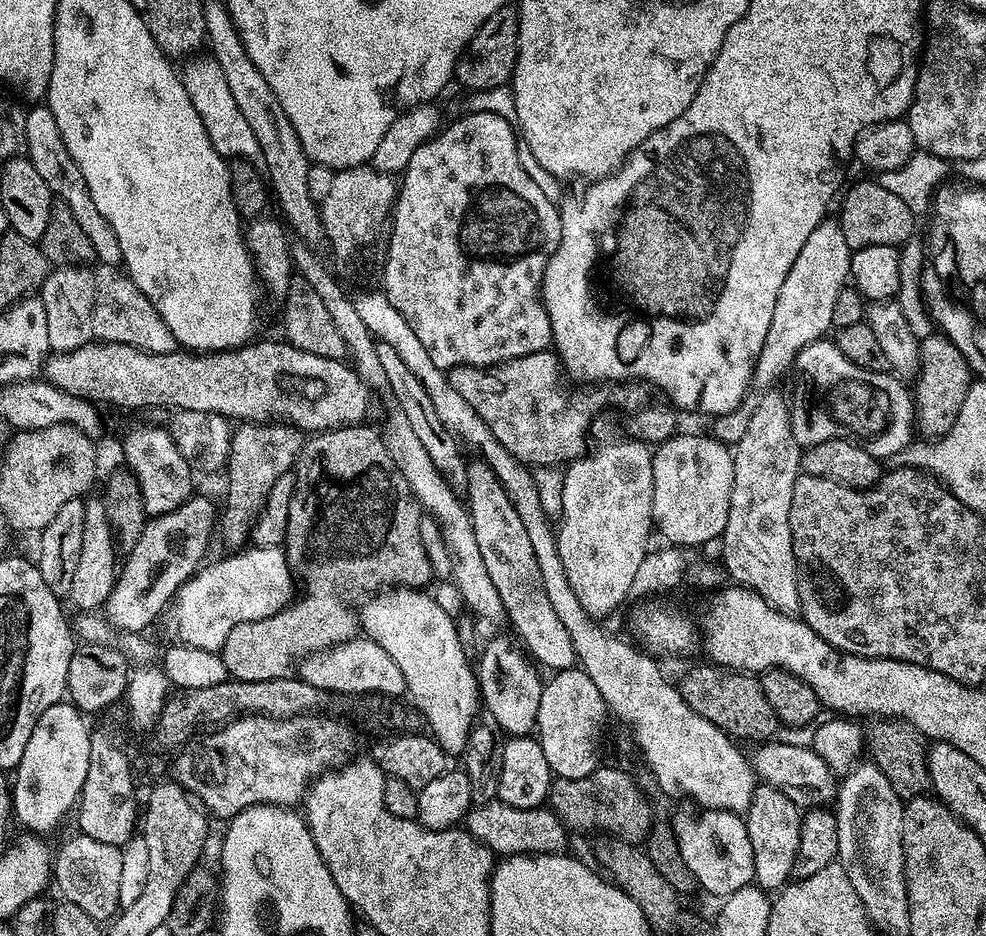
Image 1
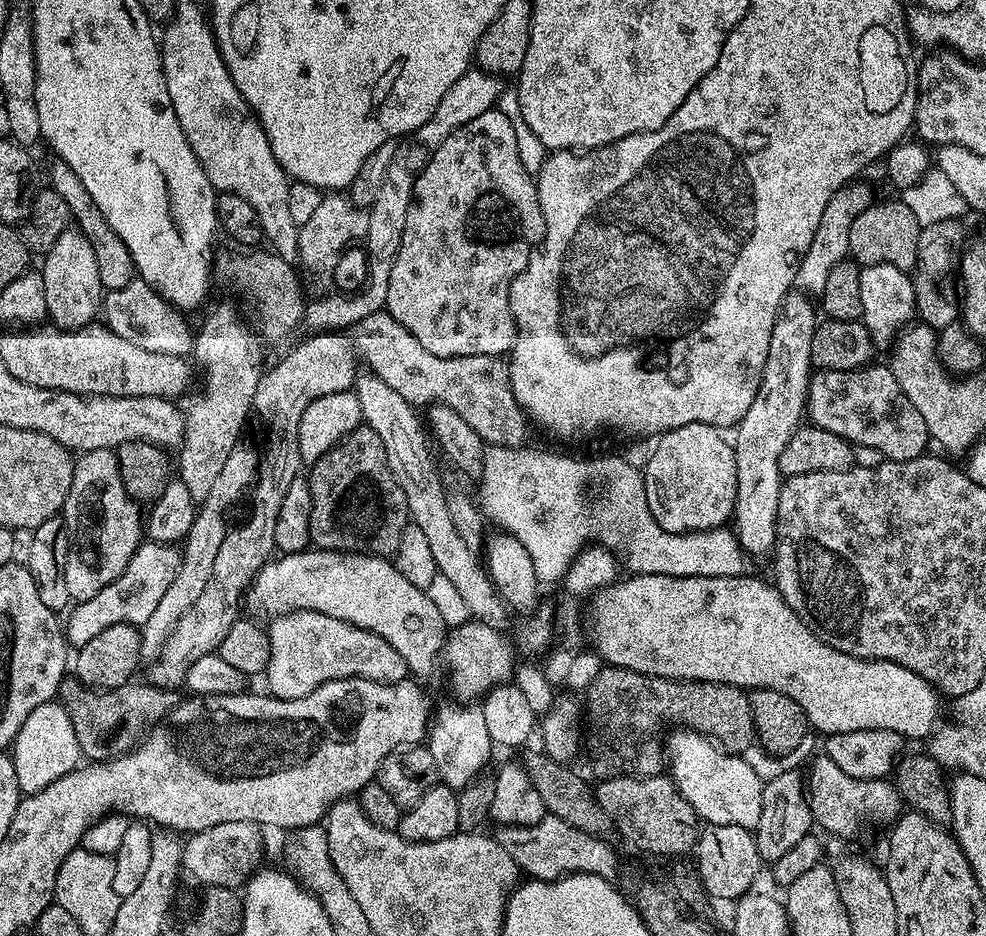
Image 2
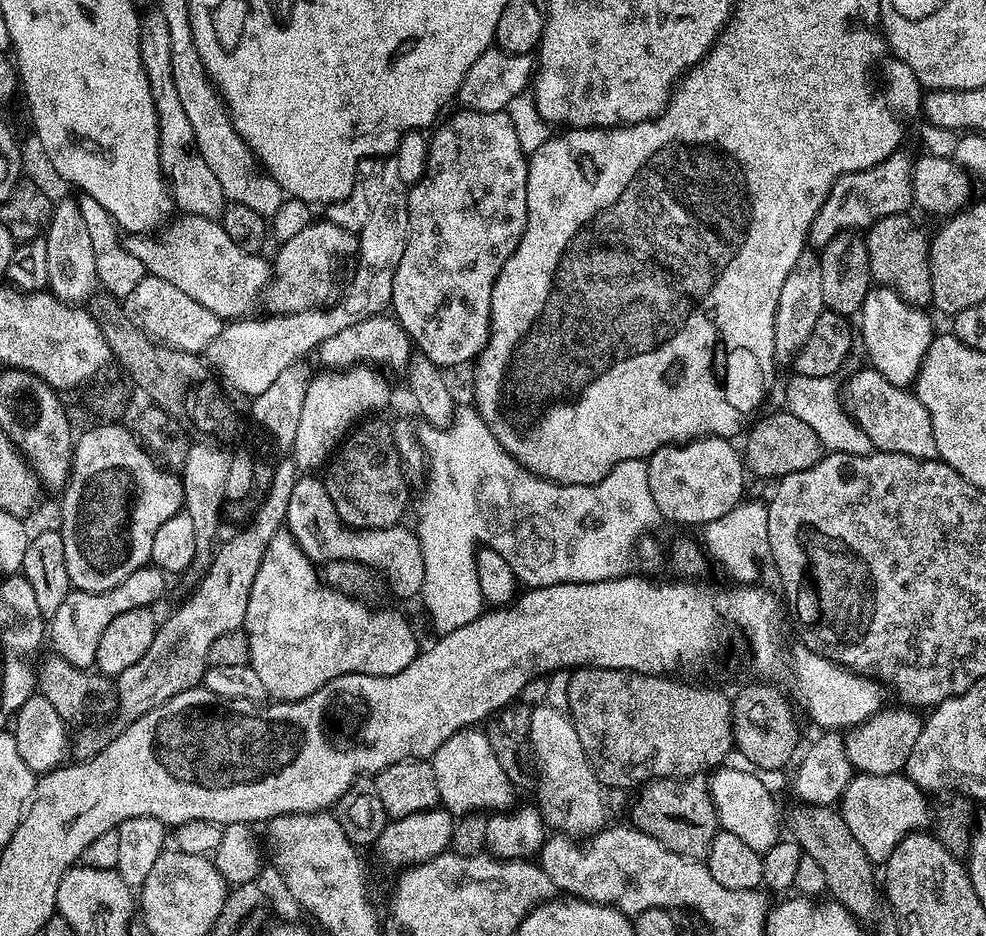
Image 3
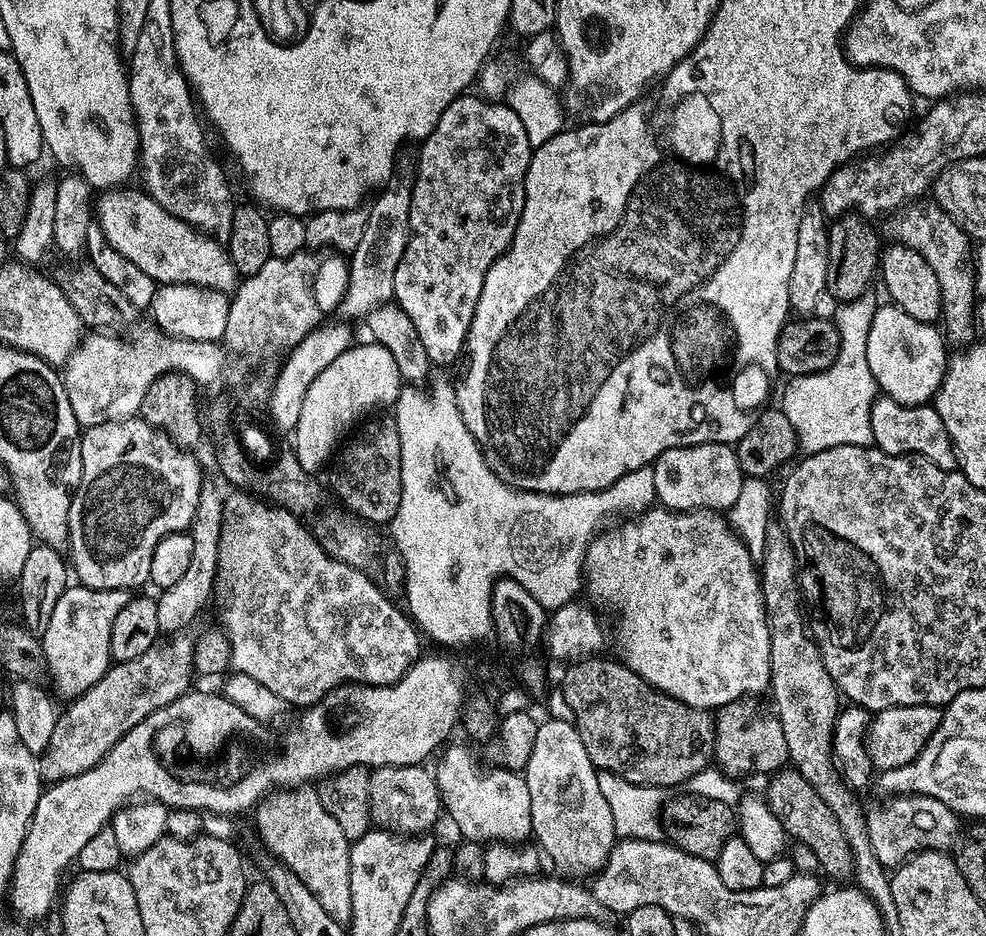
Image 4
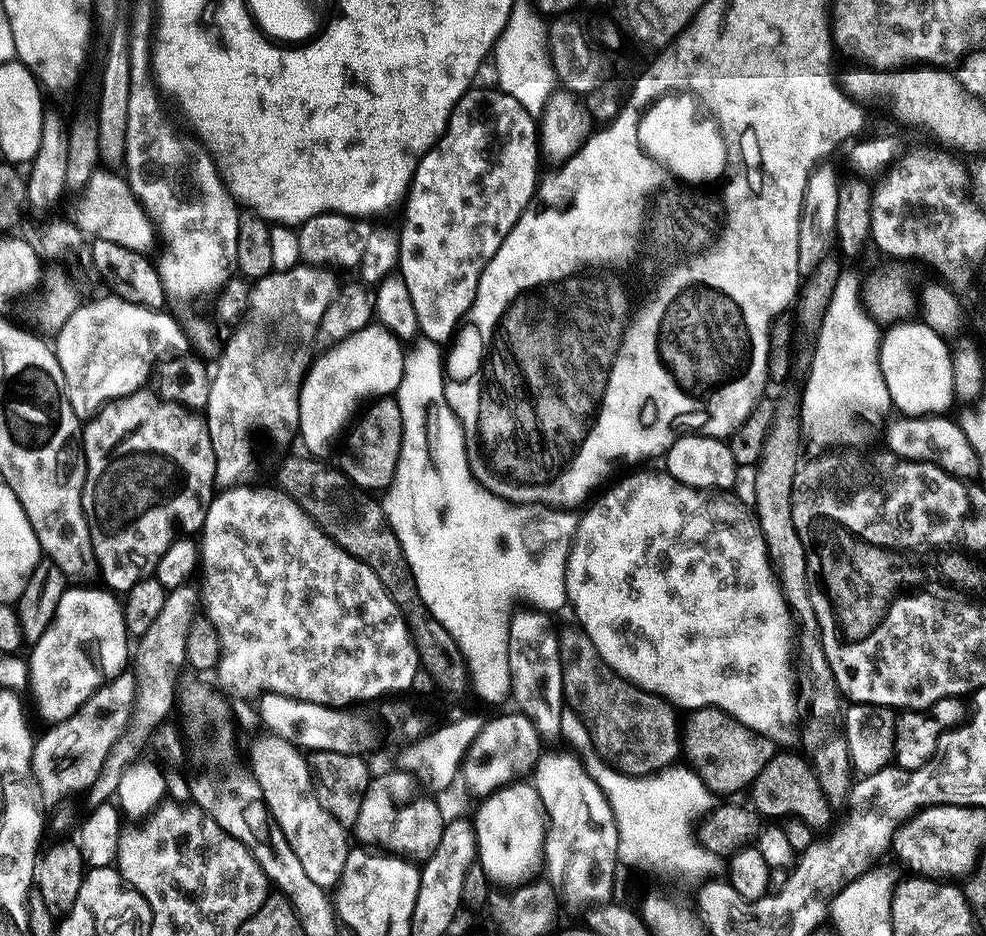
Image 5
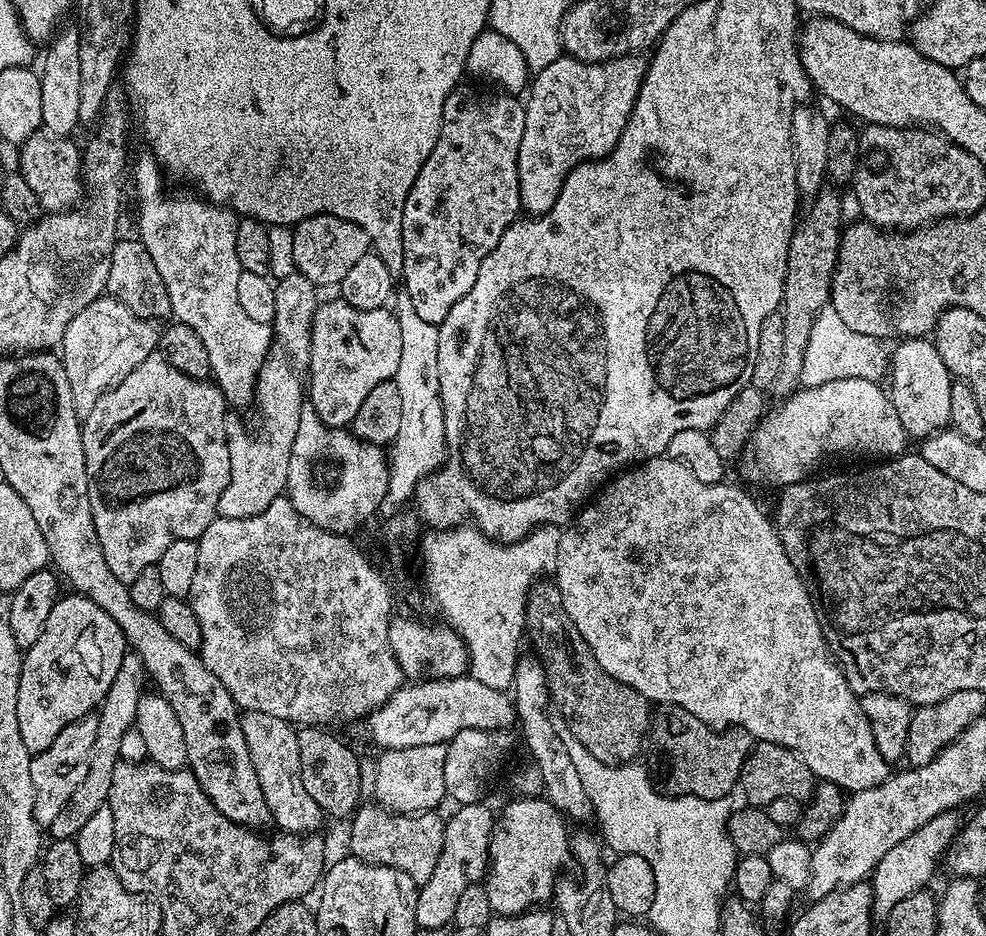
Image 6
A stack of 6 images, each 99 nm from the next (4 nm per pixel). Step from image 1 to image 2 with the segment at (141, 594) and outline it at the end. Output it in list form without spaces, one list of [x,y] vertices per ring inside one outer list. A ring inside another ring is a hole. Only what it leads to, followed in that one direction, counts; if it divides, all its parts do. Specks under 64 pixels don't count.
[[[142,542],[134,550],[130,562],[126,562],[126,570],[114,582],[110,582],[94,598],[81,600],[67,613],[68,640],[73,644],[73,649],[79,650],[90,642],[90,638],[102,634],[106,626],[119,624],[135,624],[143,626],[146,618],[158,607],[162,594],[174,582],[174,574],[178,574],[181,549],[170,544],[155,544]]]

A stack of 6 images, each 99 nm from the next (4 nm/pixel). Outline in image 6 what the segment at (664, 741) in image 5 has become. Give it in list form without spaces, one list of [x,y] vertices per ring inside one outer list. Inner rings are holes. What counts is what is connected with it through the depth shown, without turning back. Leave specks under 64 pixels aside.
[[[541,579],[529,590],[528,604],[524,608],[524,627],[527,639],[532,639],[532,644],[536,647],[535,655],[544,666],[551,703],[559,716],[565,720],[566,726],[570,726],[574,738],[578,738],[578,742],[582,742],[582,746],[586,746],[586,750],[590,750],[594,758],[604,760],[608,764],[635,761],[640,747],[643,746],[644,740],[646,744],[646,737],[650,732],[650,721],[654,716],[650,702],[638,690],[634,690],[634,686],[626,686],[626,682],[618,682],[618,678],[606,674],[606,670],[598,666],[598,658],[594,658],[594,650],[590,650],[586,638],[578,634],[578,626],[570,622],[562,606],[562,594],[551,579]]]

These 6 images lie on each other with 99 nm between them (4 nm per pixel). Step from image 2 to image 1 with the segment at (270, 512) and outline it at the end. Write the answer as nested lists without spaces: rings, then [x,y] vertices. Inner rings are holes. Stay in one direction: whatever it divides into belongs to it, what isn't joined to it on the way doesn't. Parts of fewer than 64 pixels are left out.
[[[244,422],[239,425],[233,431],[232,434],[232,442],[230,444],[230,450],[228,451],[228,463],[226,465],[226,473],[228,472],[228,497],[224,500],[224,508],[222,504],[222,511],[218,516],[218,532],[224,535],[224,540],[232,550],[240,550],[245,547],[249,543],[250,537],[252,535],[252,527],[255,526],[256,520],[260,517],[260,512],[264,509],[264,503],[266,502],[266,498],[270,494],[270,490],[274,487],[274,482],[278,482],[278,478],[282,478],[282,474],[286,474],[287,472],[293,471],[296,459],[300,457],[300,450],[304,447],[304,441],[306,439],[305,433],[301,432],[298,428],[293,428],[292,425],[286,424],[283,422],[269,422],[266,424],[254,424],[251,422]]]

